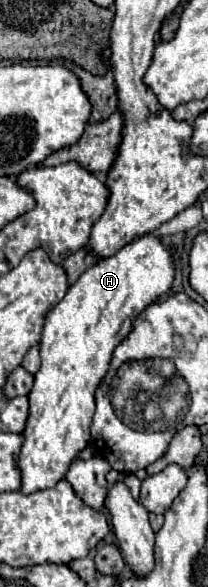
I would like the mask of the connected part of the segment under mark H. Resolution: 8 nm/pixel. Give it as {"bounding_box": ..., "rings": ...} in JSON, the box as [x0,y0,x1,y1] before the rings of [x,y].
{"bounding_box":[18,235,174,493],"rings":[[[142,235],[140,239],[124,245],[112,257],[98,259],[88,267],[80,279],[68,289],[64,299],[46,315],[40,341],[42,367],[34,377],[34,387],[28,395],[30,417],[24,429],[24,445],[18,457],[18,467],[22,471],[22,493],[34,493],[54,487],[64,479],[70,463],[90,441],[90,423],[94,415],[94,391],[110,367],[114,349],[128,337],[134,317],[152,305],[160,295],[164,295],[174,281],[174,247],[164,245],[156,235]]]}

